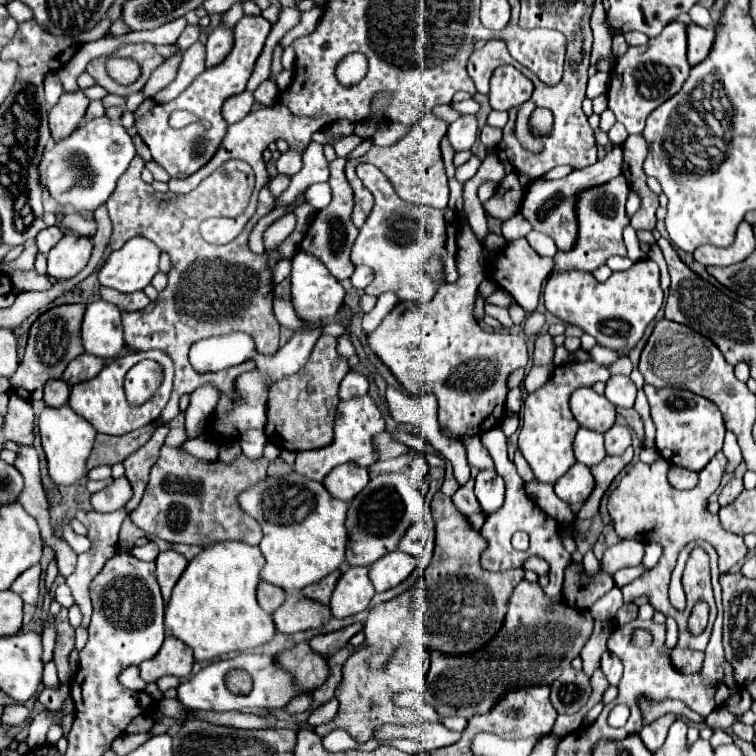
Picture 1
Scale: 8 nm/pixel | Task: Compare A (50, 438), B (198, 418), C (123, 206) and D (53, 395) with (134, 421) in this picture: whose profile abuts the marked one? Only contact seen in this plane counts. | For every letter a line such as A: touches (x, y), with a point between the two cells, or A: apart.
A: touches (82, 417)
B: apart
C: touches (173, 376)
D: touches (68, 395)

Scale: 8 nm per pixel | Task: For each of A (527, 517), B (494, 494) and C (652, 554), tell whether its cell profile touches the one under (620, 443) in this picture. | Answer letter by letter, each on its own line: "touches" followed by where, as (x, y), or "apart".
A: apart
B: apart
C: apart

